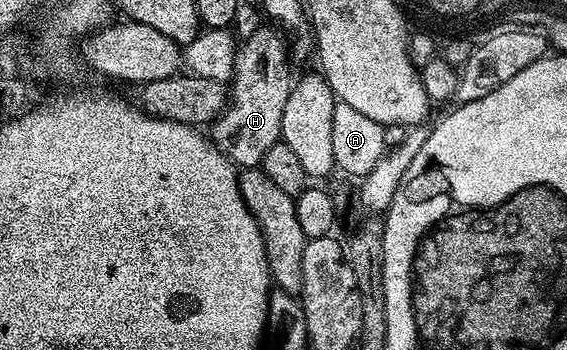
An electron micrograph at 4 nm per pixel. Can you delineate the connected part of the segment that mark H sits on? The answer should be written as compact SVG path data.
M260 27L252 37L238 45L229 103L209 128L211 143L240 169L260 167L269 146L281 140L281 114L285 114L285 102L289 102L293 75L287 61L287 44L278 36L280 33L271 28Z

